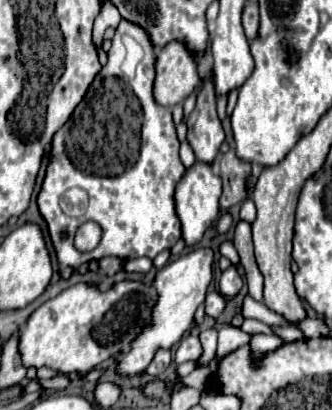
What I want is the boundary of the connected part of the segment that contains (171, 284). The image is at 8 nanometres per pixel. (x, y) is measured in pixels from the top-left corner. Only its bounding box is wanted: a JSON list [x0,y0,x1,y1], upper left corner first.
[119,249,213,377]

